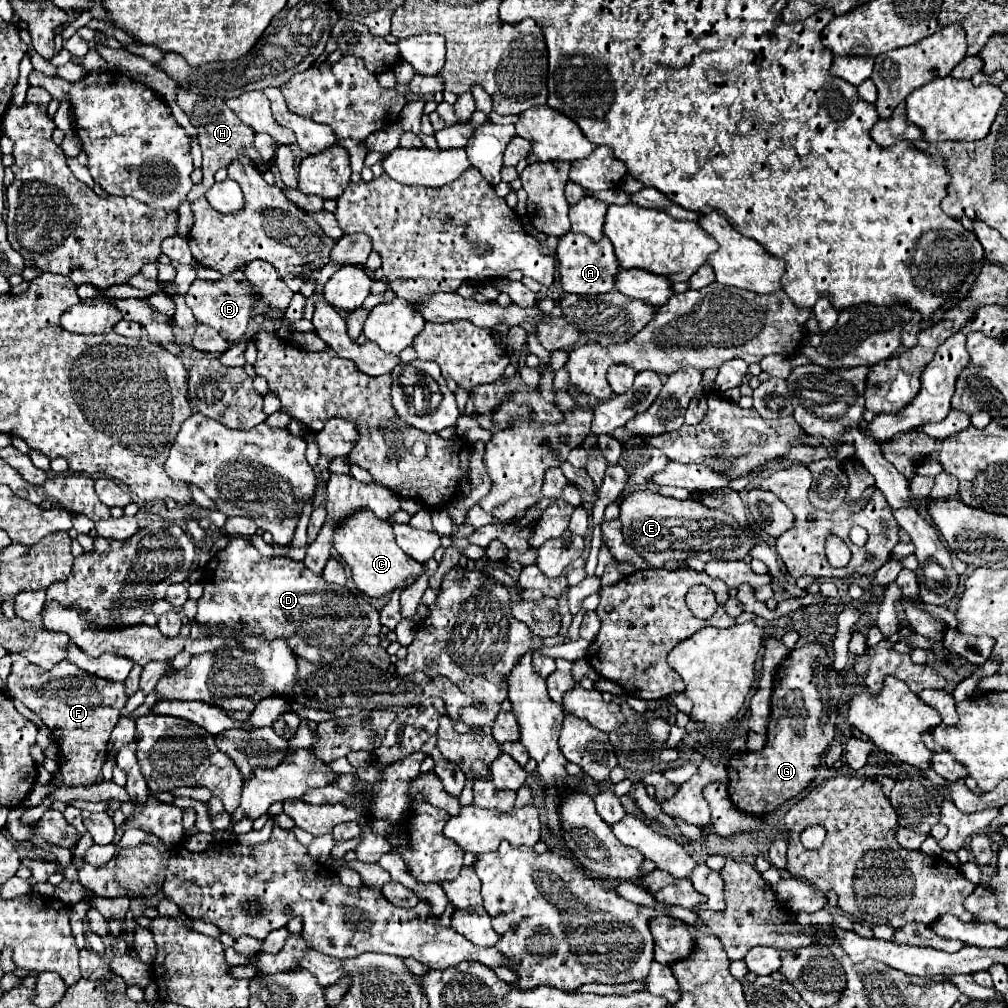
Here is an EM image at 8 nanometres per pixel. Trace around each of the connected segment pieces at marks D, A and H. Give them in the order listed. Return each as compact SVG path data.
M232 537L230 541L228 541L228 545L222 549L222 551L218 551L216 555L212 555L212 559L208 561L208 565L204 567L204 573L202 573L202 585L204 585L204 595L202 595L202 599L198 599L198 615L196 615L196 621L200 623L200 625L206 625L206 627L226 627L226 629L230 629L232 633L240 633L240 631L244 631L244 633L248 633L248 635L264 635L266 639L274 639L274 637L282 637L286 643L288 643L288 647L296 653L296 655L300 655L300 657L304 657L304 659L308 659L308 661L312 661L312 663L332 663L332 661L338 661L338 659L366 659L366 661L370 661L374 667L380 667L380 669L388 669L388 665L390 665L390 655L386 653L386 649L382 649L380 647L380 619L378 619L378 611L366 601L366 597L356 597L354 593L350 593L346 587L336 587L336 585L332 585L332 583L326 583L324 579L322 579L322 575L316 575L316 573L312 573L312 571L308 571L306 567L304 567L304 563L300 563L300 561L290 561L290 559L286 559L286 557L262 557L260 553L258 553L258 549L248 541L248 539L244 539L244 537Z
M566 233L558 239L558 273L560 273L560 285L566 293L576 295L602 295L614 289L616 271L620 265L616 265L614 247L608 237L602 237L600 243L592 243L592 239L586 239L586 235Z
M178 87L178 93L176 93L176 101L178 105L184 109L184 113L190 117L192 125L200 131L198 135L198 143L200 143L200 149L202 149L202 155L204 155L204 161L202 161L202 173L204 173L204 179L200 185L193 185L188 194L188 200L194 201L194 199L205 196L206 191L212 187L212 179L214 179L214 173L220 169L220 167L228 167L228 163L232 163L234 159L238 159L240 155L248 155L251 158L253 165L262 174L269 169L268 161L264 161L260 154L254 147L254 131L244 125L236 113L232 113L226 103L220 99L220 97L202 97L202 95L194 95L190 91L184 91Z

